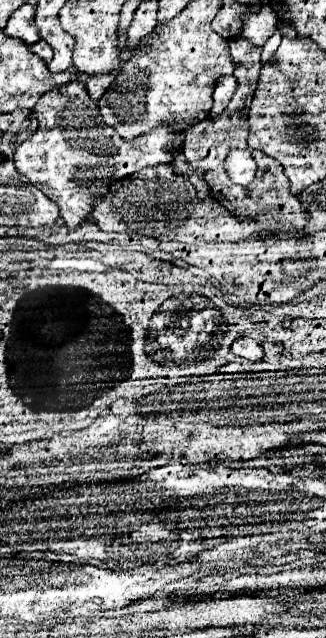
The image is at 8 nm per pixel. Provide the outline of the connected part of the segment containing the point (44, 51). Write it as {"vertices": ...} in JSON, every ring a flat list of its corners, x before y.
{"vertices":[[40,40,40,42,36,42,36,44,32,44,30,46,30,52,34,52,34,54,38,54,46,64,52,60,52,48,44,42,44,40]]}

